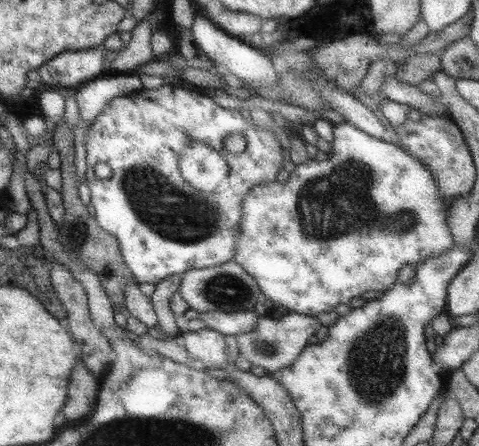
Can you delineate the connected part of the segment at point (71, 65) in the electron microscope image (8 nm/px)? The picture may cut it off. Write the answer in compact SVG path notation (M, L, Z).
M104 44L86 50L64 51L38 68L42 83L63 88L77 88L99 76L104 70L108 50Z

